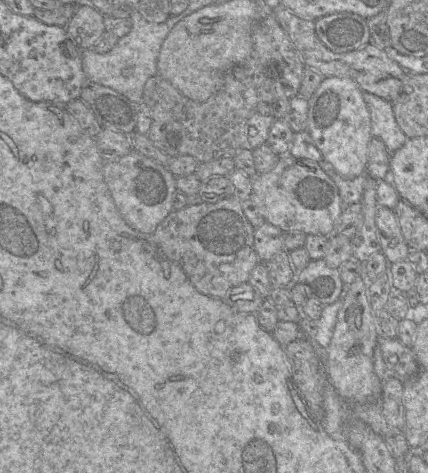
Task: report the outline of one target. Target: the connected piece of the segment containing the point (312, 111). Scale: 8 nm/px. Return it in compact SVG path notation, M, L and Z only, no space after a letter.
M344 77L324 78L308 100L307 130L322 155L347 179L366 173L368 147L372 138L370 112L357 83Z

